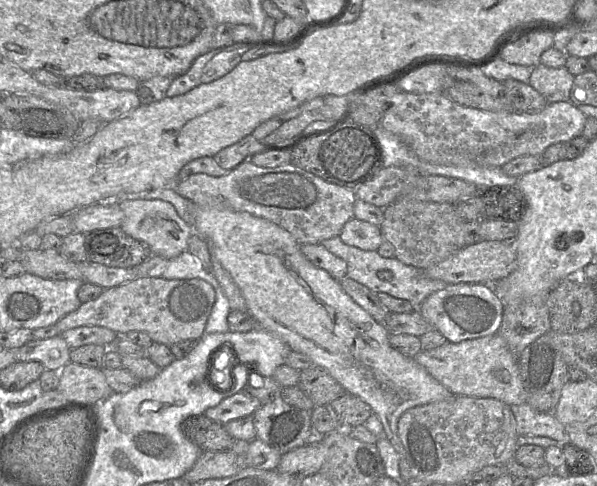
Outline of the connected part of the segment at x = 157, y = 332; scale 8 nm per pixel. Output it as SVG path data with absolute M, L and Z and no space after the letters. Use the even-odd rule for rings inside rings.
M142 277L126 282L117 287L105 288L95 300L81 303L80 307L60 319L55 325L59 334L81 326L100 326L115 331L119 336L129 331L143 331L153 342L168 347L184 340L199 340L205 335L204 330L215 302L214 289L201 279L175 279L163 277Z

